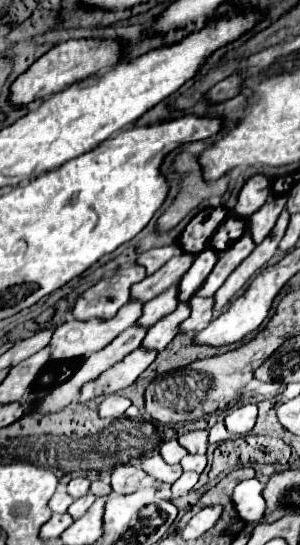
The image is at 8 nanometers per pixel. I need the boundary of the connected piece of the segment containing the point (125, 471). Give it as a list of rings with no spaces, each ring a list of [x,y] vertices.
[[[118,465],[112,469],[112,491],[120,493],[120,495],[134,493],[144,477],[146,477],[146,473],[140,467]]]

